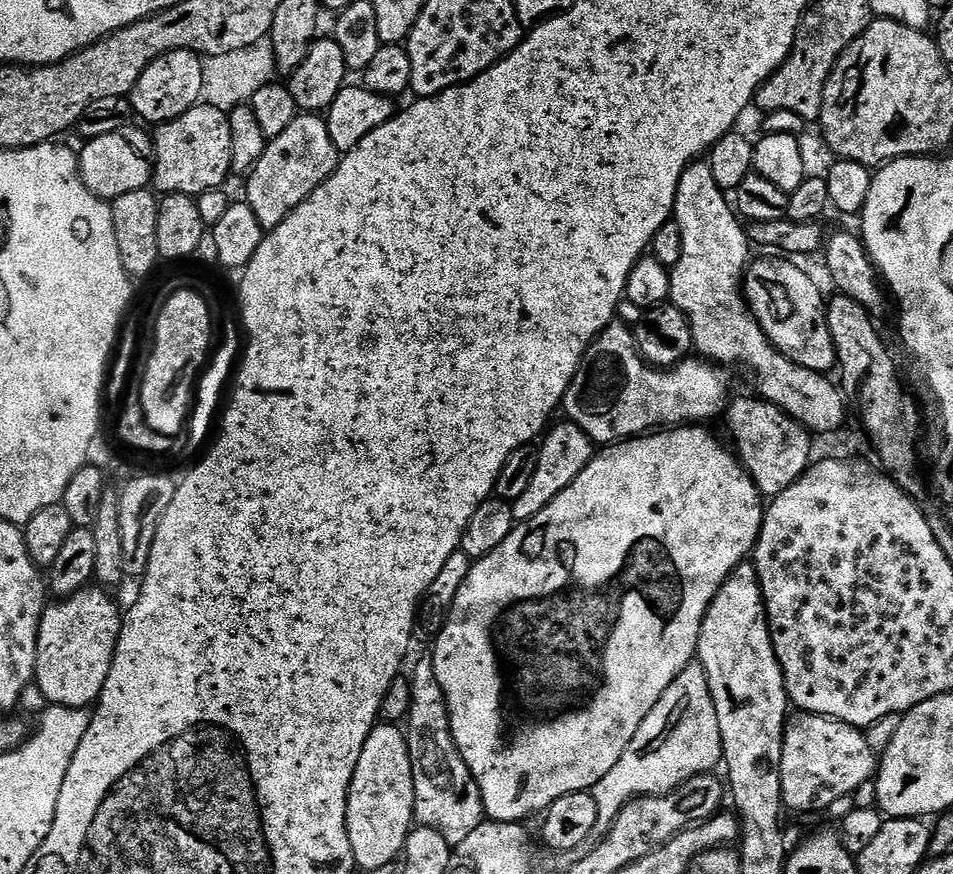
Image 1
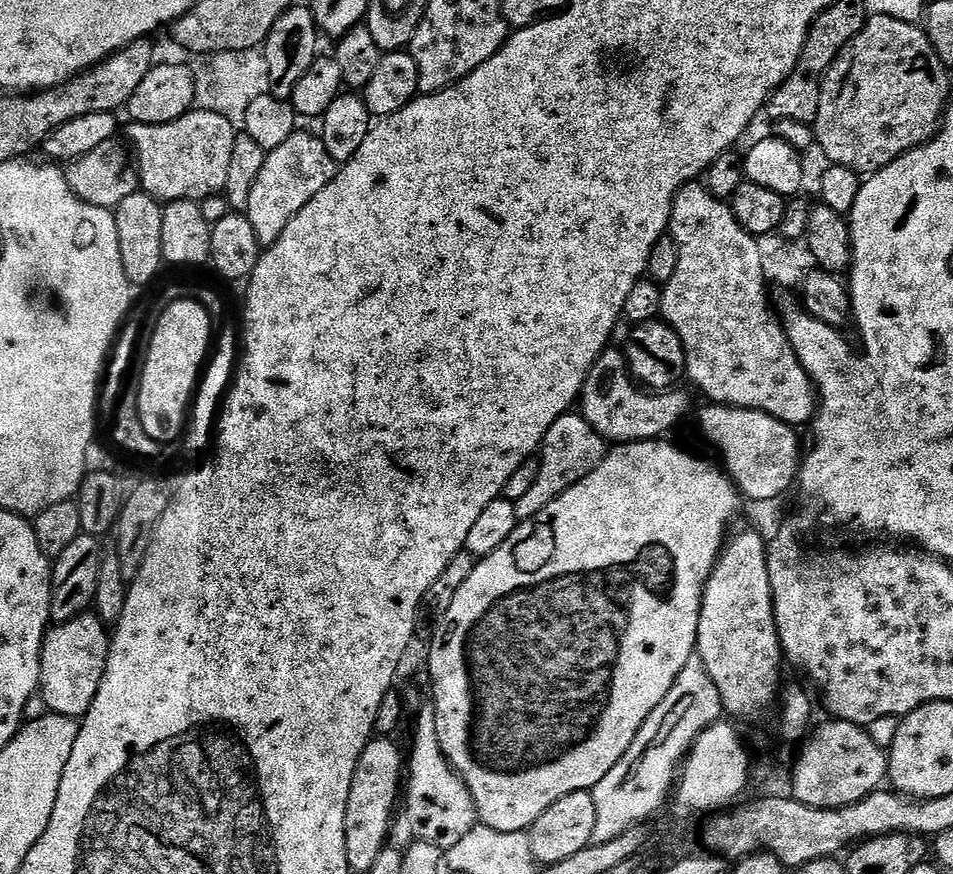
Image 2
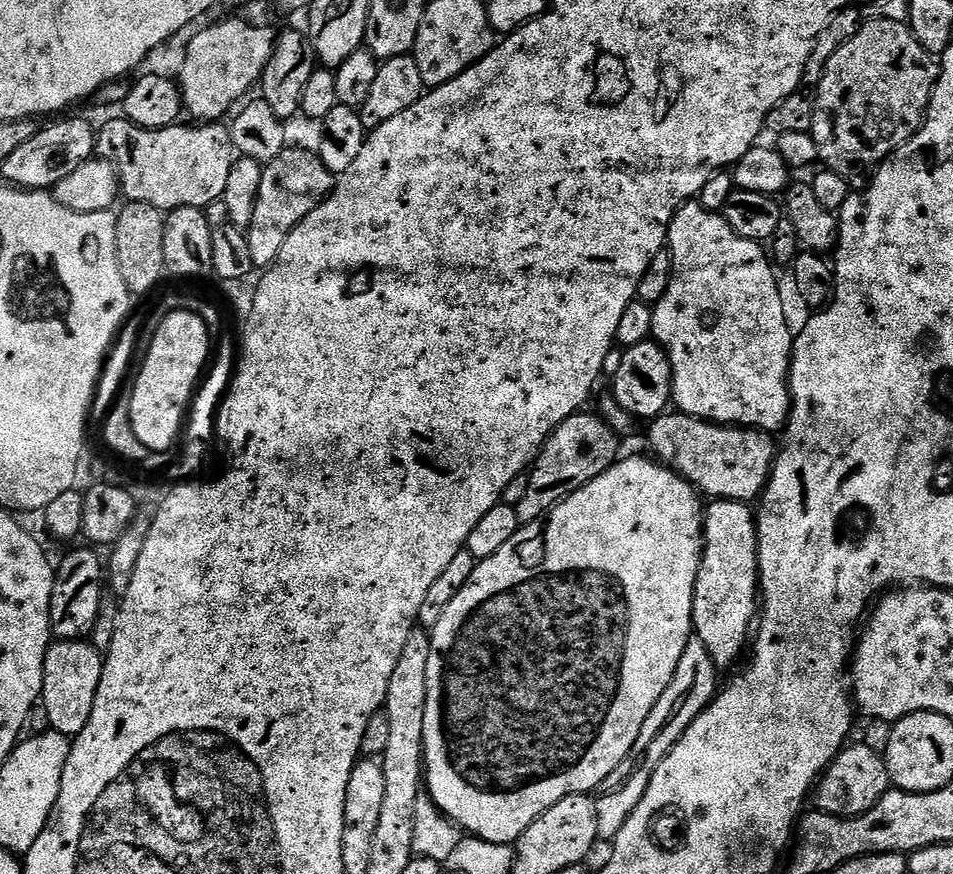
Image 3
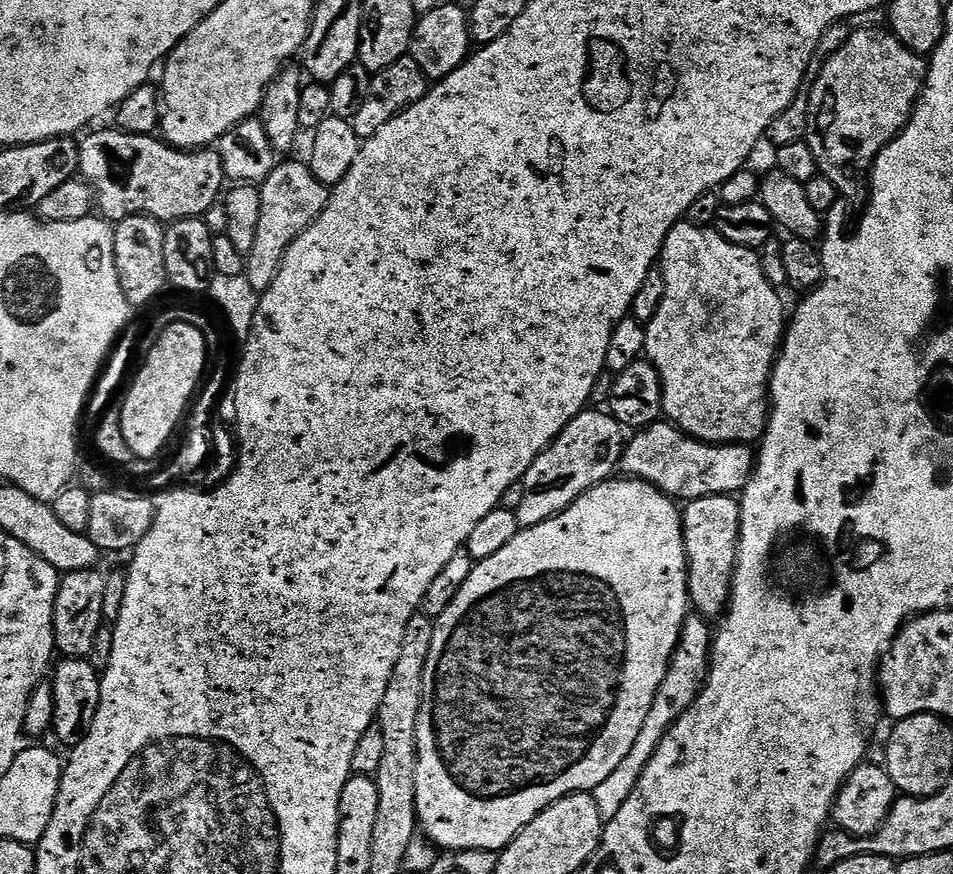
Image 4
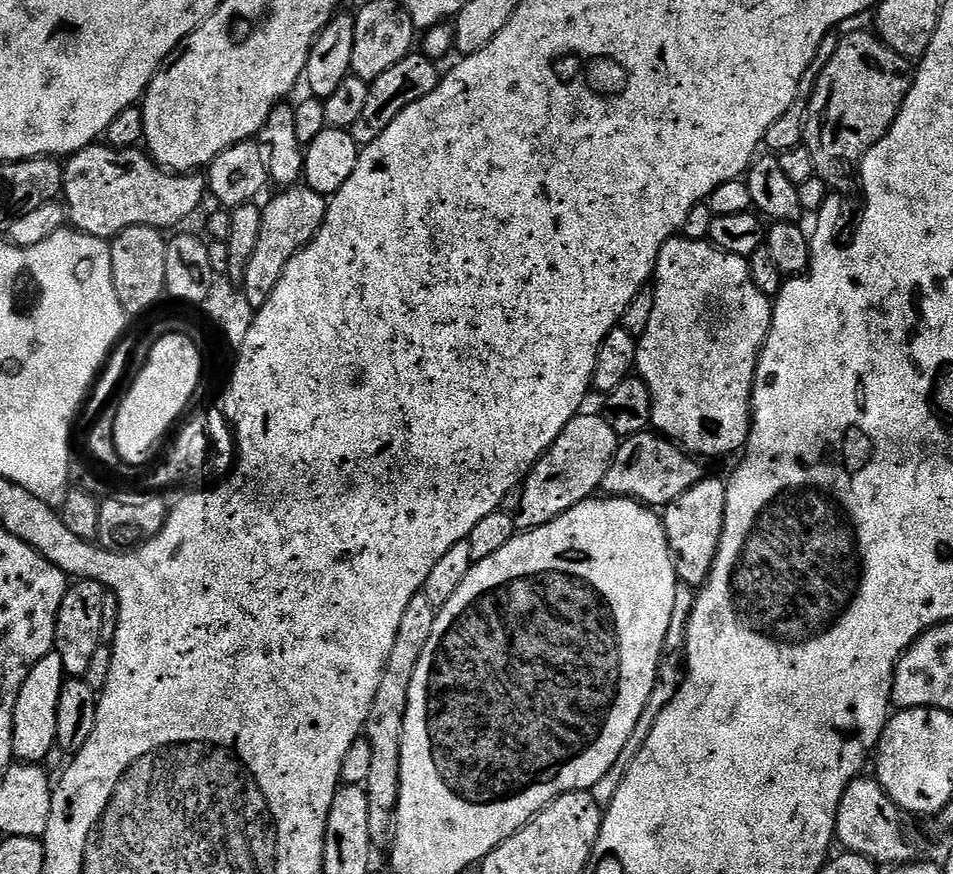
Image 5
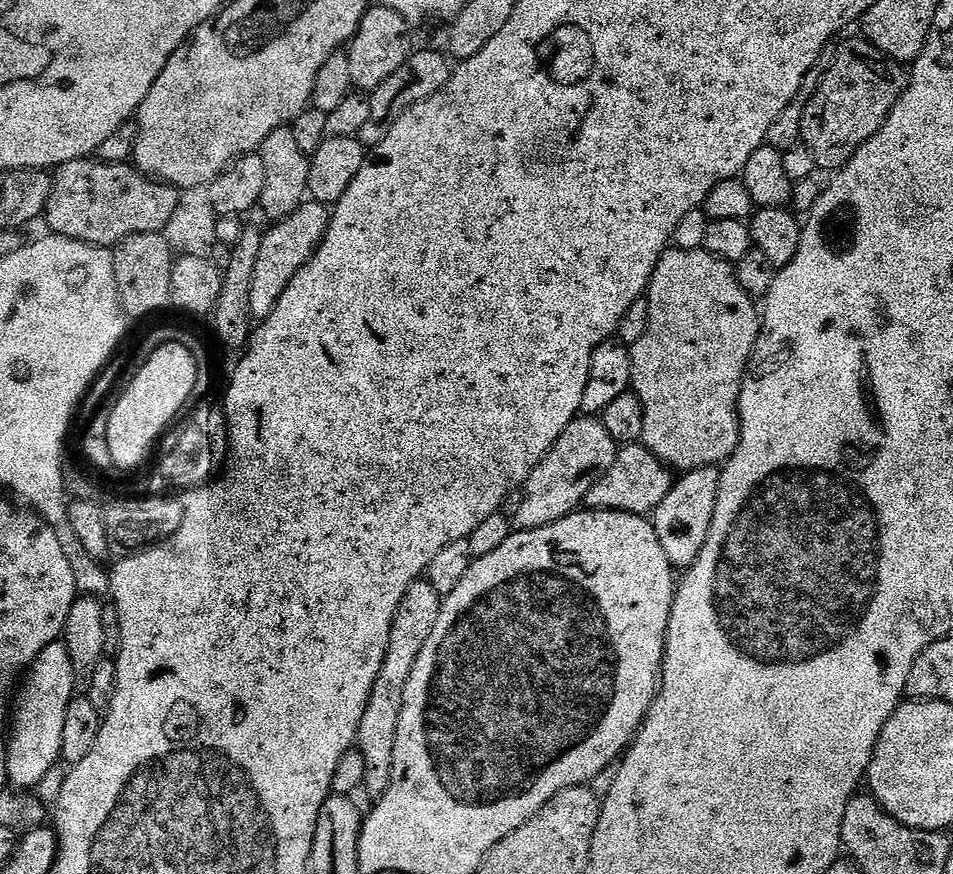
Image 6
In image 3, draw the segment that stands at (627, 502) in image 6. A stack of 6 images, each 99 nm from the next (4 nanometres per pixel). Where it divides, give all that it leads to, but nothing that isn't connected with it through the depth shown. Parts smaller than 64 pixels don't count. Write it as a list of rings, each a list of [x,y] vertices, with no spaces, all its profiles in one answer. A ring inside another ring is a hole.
[[[679,410],[665,411],[664,415],[651,421],[647,428],[647,451],[665,468],[672,469],[686,482],[690,482],[705,497],[752,502],[763,496],[778,451],[777,441],[772,441],[775,439],[769,433],[758,428],[712,424]]]

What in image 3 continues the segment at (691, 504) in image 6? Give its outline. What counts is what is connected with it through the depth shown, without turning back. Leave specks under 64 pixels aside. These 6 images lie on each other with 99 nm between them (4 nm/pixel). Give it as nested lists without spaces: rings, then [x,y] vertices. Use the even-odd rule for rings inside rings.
[[[717,500],[704,508],[704,552],[700,556],[698,578],[694,582],[692,626],[695,639],[706,642],[710,658],[717,669],[728,668],[740,655],[745,655],[750,644],[750,633],[758,616],[760,571],[758,570],[758,538],[753,509],[743,500]]]

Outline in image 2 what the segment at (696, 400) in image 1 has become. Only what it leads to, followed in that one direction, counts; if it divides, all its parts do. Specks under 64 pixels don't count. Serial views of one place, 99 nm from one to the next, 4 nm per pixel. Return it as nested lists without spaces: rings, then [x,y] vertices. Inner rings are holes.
[[[615,346],[600,353],[586,374],[584,391],[580,393],[578,408],[603,436],[605,441],[616,444],[633,444],[639,440],[658,440],[667,437],[671,428],[676,428],[688,412],[688,396],[681,390],[653,392],[645,390],[632,378],[628,371],[628,362],[623,351]]]

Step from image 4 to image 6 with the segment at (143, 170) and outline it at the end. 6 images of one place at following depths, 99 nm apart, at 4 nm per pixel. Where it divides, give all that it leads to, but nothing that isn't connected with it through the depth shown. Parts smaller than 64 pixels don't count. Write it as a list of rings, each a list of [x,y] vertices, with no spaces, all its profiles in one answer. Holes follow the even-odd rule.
[[[89,158],[66,162],[52,176],[47,231],[99,248],[115,249],[134,234],[163,233],[178,208],[181,189],[151,179],[131,163],[104,164]]]

